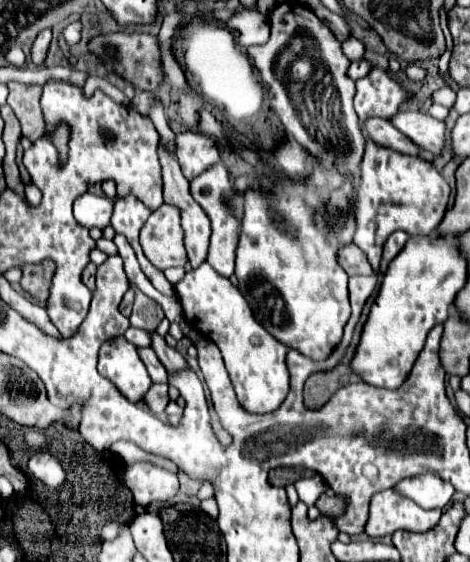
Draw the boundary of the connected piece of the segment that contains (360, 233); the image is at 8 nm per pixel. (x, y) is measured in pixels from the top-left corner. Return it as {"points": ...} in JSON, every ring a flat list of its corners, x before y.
{"points":[[369,141,361,163,357,199,357,231,353,243,357,239,357,247,365,251,373,269,379,271,381,249,389,233,405,231,417,237,431,235,435,231,447,209,449,185,429,161,397,153,393,149,375,147,375,143]]}

